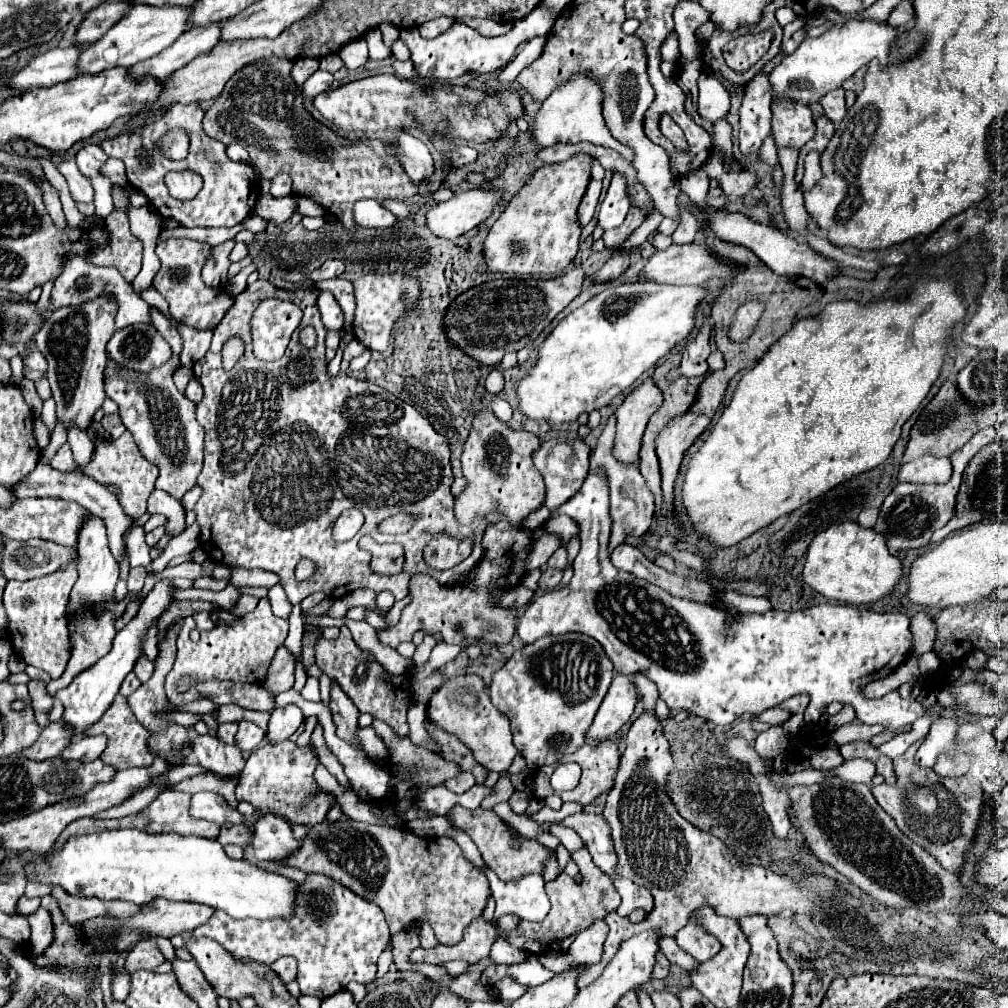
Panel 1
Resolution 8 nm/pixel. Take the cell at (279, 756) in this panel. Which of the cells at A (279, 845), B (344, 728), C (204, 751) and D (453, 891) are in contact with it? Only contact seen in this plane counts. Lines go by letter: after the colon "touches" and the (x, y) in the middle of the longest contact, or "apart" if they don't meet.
A: touches (277, 816)
B: apart
C: touches (243, 766)
D: touches (317, 824)

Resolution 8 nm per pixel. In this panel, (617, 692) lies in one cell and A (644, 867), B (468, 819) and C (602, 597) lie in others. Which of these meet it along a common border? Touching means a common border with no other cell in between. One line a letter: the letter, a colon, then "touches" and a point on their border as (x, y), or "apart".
A: touches (634, 685)
B: apart
C: touches (624, 674)

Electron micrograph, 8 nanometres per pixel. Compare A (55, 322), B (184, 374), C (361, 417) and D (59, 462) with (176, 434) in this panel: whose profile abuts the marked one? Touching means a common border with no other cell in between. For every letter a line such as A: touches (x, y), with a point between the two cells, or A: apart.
A: touches (103, 378)
B: touches (174, 383)
C: touches (204, 442)
D: touches (145, 456)

